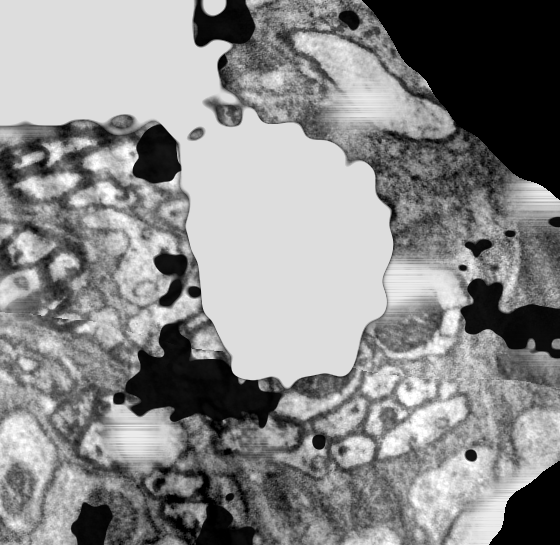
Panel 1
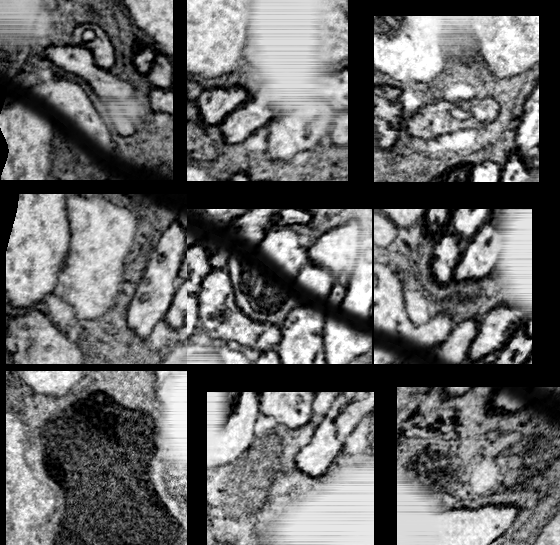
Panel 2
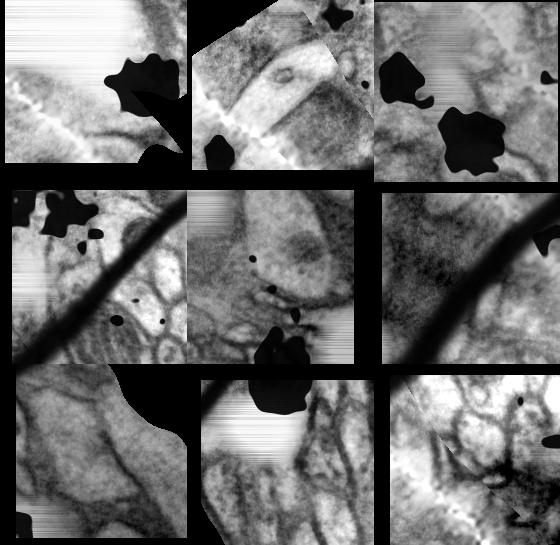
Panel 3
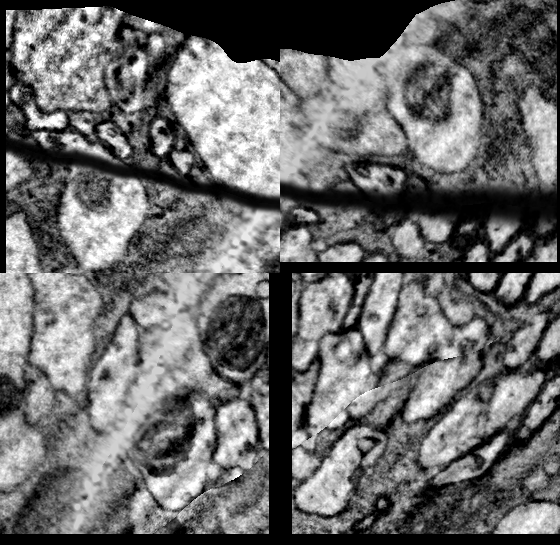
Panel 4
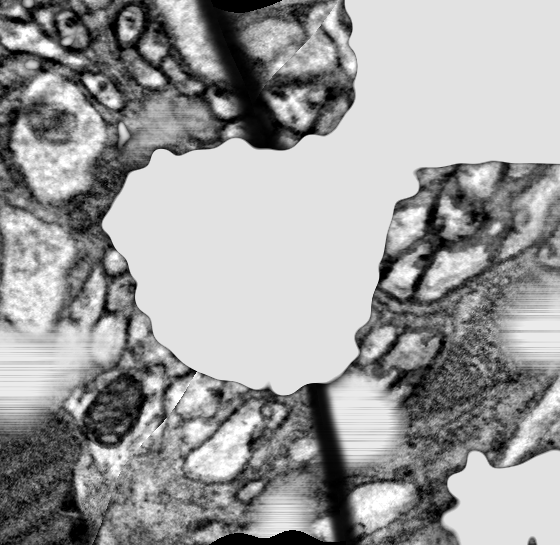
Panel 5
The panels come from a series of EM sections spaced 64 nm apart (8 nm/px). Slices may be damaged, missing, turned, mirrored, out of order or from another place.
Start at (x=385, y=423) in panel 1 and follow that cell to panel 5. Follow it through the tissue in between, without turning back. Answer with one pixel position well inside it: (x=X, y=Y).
(x=124, y=292)

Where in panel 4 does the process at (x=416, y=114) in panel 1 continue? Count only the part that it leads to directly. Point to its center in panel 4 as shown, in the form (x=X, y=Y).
(x=532, y=527)

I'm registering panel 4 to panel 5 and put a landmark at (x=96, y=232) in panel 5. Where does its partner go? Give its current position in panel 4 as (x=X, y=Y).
(x=122, y=287)

